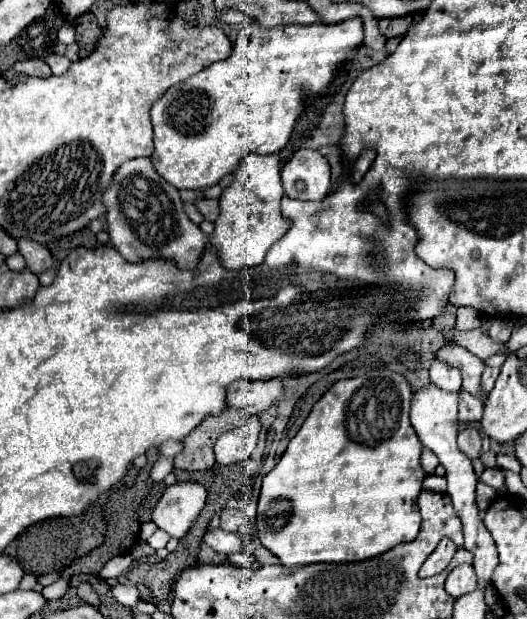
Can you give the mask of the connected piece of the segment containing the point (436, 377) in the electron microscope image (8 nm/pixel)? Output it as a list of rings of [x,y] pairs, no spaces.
[[[438,358],[430,366],[430,380],[432,384],[436,384],[440,390],[446,390],[446,392],[458,392],[462,386],[462,374],[454,366]]]

